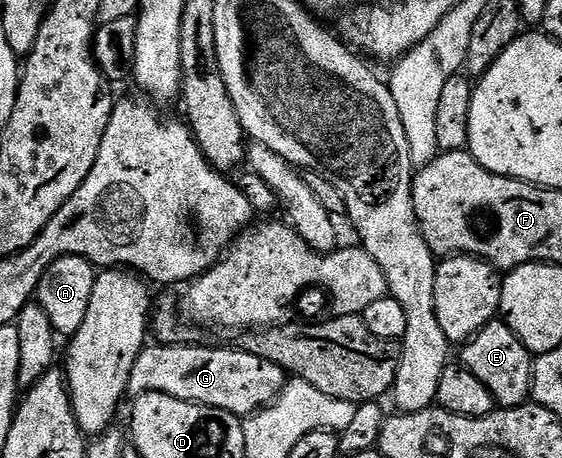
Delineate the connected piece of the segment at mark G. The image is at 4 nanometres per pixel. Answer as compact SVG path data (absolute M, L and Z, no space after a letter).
M148 344L139 352L137 363L133 363L127 384L128 394L136 398L146 393L164 393L173 395L173 399L208 405L246 419L275 402L287 386L289 374L269 359L261 359L242 347L210 349L199 344Z

